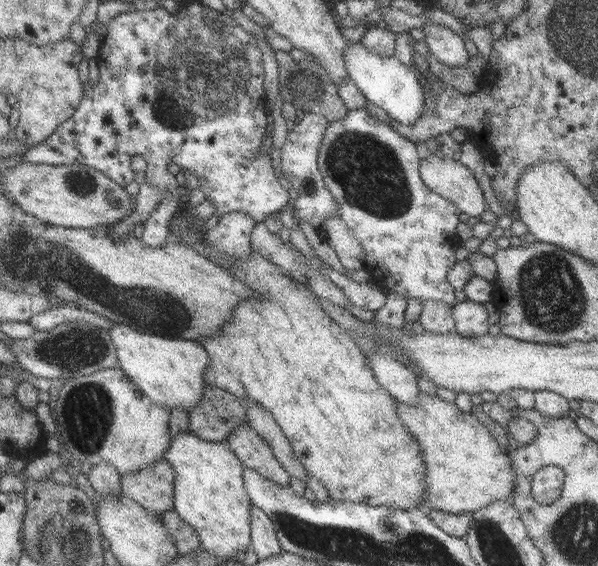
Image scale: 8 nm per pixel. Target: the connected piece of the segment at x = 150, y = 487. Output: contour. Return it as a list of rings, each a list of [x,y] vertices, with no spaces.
[[[161,459],[120,478],[122,492],[150,512],[163,514],[174,509],[173,467]]]

